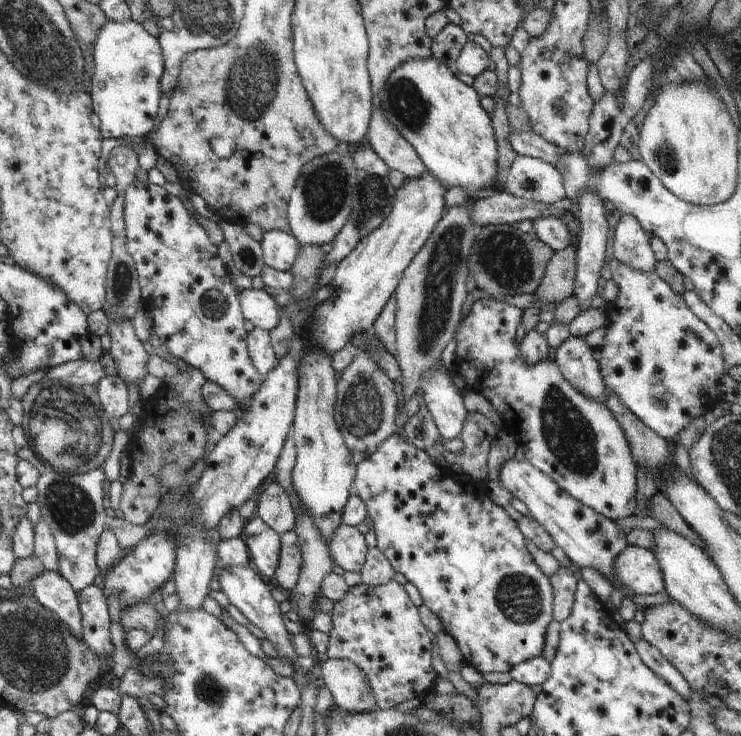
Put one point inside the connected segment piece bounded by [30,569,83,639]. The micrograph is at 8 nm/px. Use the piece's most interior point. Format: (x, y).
(49, 588)

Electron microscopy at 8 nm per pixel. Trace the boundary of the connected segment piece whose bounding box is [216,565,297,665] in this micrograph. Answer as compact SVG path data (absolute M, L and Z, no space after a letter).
M225 566L220 575L216 576L221 590L230 601L244 615L247 620L256 625L266 635L266 640L272 642L278 649L279 656L285 658L285 662L293 665L293 658L297 657L292 647L292 637L283 623L283 614L280 613L280 604L272 597L270 586L262 581L262 577L254 570L246 566L231 567Z

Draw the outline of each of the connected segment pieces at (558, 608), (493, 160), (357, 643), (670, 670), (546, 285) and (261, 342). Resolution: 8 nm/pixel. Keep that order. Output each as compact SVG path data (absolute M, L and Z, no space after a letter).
M564 565L548 578L553 588L553 620L560 622L570 614L579 582L572 569Z
M428 57L423 59L409 58L401 65L395 66L394 70L390 73L390 76L386 79L384 86L379 92L380 107L384 111L386 118L396 127L396 130L403 134L403 137L414 147L414 150L418 153L420 160L424 163L424 166L430 171L430 174L434 175L447 190L452 186L462 186L468 194L468 198L475 197L479 190L483 190L486 187L498 188L499 183L497 182L497 144L492 128L491 115L488 114L484 108L480 105L480 96L474 90L474 87L466 85L460 79L450 71L450 67L441 63L437 58Z
M392 580L385 585L370 586L362 583L351 586L346 596L334 603L332 615L332 630L325 652L328 659L350 659L357 664L367 676L371 690L375 694L378 708L391 709L400 702L419 698L421 694L434 690L438 676L432 667L431 649L433 647L432 633L422 624L419 608L412 603L403 585Z
M638 639L633 643L642 662L659 677L662 677L678 694L681 694L687 700L692 690L688 682L684 680L682 674L680 674L678 670L662 656L662 653L647 640Z
M576 243L555 252L545 268L540 286L534 292L535 296L556 303L571 297L575 285L576 261Z
M254 327L248 333L246 344L250 358L262 377L265 377L278 366L279 360L272 348L271 338L267 330Z

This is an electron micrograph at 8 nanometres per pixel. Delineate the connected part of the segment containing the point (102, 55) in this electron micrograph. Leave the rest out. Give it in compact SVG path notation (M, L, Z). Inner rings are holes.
M107 20L98 31L93 48L93 76L88 90L93 112L98 114L103 138L140 138L154 128L158 104L162 98L161 76L164 74L164 55L156 37L152 37L137 20L117 23Z

